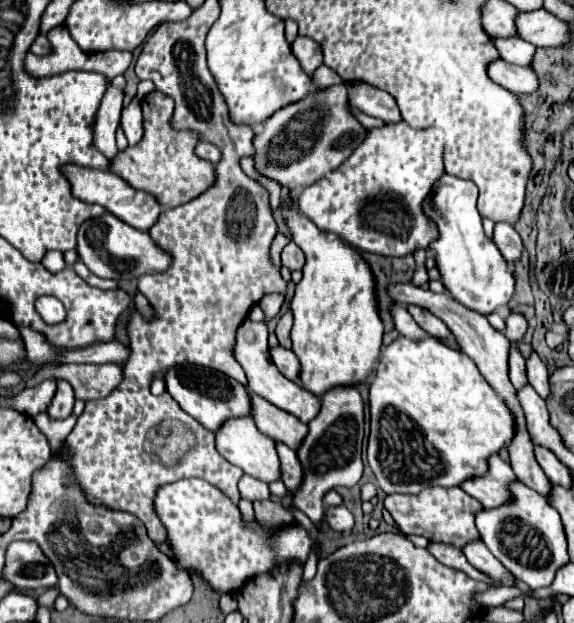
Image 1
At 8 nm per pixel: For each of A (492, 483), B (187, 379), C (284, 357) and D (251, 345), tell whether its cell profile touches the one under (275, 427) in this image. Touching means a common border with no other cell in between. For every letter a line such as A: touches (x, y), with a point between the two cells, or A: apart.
A: apart
B: touches (250, 403)
C: apart
D: touches (279, 408)

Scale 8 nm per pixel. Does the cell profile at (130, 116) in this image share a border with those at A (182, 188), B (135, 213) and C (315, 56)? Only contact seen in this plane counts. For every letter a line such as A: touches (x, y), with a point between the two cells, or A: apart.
A: touches (143, 126)
B: apart
C: apart

